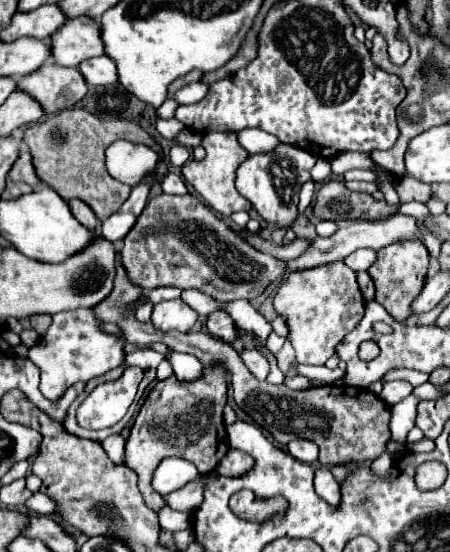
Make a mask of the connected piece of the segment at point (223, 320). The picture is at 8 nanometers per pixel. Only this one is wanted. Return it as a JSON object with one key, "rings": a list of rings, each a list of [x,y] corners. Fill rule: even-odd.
{"rings":[[[216,311],[208,317],[208,331],[226,343],[234,343],[240,335],[232,317],[228,317],[228,313],[224,313],[224,311]]]}

